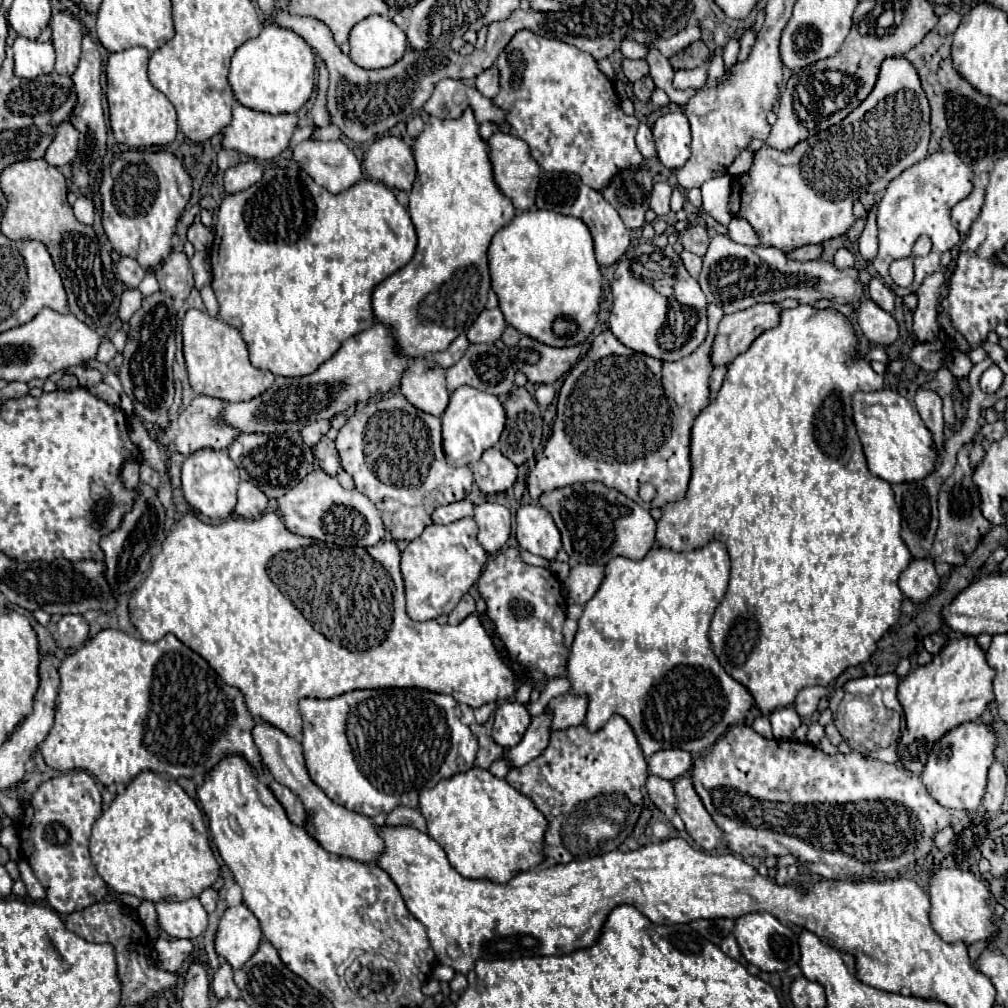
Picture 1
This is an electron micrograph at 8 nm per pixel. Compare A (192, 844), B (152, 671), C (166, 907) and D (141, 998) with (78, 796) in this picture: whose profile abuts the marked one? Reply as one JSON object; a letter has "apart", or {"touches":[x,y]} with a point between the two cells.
{"A":{"touches":[90,855]},"B":{"touches":[85,771]},"C":"apart","D":{"touches":[84,908]}}

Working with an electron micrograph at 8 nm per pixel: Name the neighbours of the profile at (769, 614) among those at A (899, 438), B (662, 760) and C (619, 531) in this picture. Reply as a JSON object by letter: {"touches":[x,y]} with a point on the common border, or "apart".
{"A":{"touches":[858,435]},"B":"apart","C":{"touches":[655,533]}}

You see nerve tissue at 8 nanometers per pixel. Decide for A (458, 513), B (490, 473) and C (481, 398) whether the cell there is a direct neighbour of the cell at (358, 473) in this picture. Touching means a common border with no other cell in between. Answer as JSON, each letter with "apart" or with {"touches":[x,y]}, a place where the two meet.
{"A":{"touches":[442,505]},"B":{"touches":[472,473]},"C":{"touches":[444,451]}}

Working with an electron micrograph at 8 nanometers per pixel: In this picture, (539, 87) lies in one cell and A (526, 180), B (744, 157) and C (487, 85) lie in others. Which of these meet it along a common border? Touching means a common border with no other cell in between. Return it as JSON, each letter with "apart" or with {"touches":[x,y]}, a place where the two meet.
{"A":{"touches":[529,150]},"B":"apart","C":{"touches":[499,80]}}

